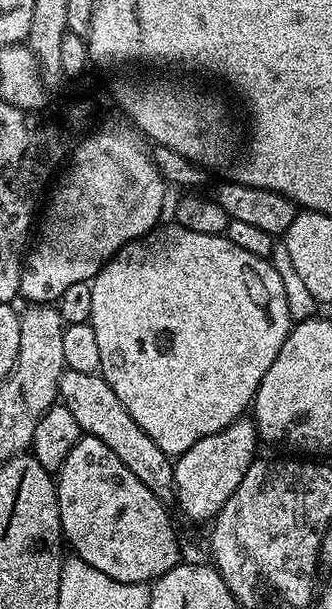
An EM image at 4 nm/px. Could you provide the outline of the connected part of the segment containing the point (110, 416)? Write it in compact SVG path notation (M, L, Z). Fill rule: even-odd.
M65 370L60 378L58 399L63 407L74 413L74 421L78 421L81 432L90 437L98 437L98 441L108 446L118 457L118 461L122 461L122 465L126 465L126 469L130 469L130 473L134 473L134 477L138 477L138 481L142 481L142 485L146 485L146 489L154 493L154 497L158 497L166 505L175 500L173 456L162 453L162 449L158 449L158 445L150 441L138 421L134 421L134 417L126 413L126 405L118 401L114 389L110 389L103 375Z

